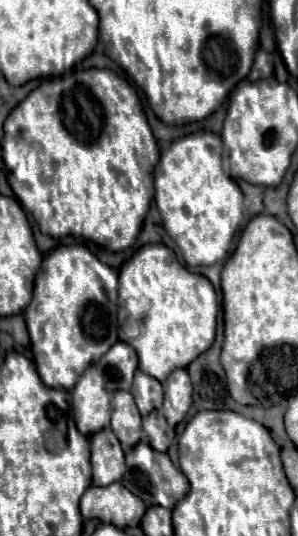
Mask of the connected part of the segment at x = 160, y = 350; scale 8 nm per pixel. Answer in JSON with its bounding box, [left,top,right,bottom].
[118,243,218,383]

